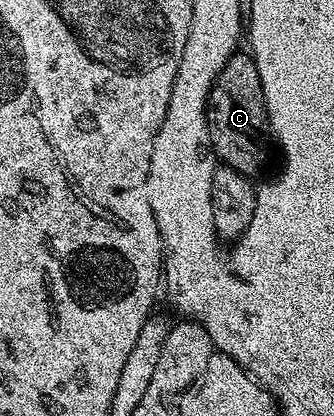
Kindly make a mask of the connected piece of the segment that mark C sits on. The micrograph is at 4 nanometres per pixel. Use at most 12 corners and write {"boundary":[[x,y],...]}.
{"boundary":[[235,52],[206,95],[204,126],[225,167],[251,178],[272,129],[260,70]]}

